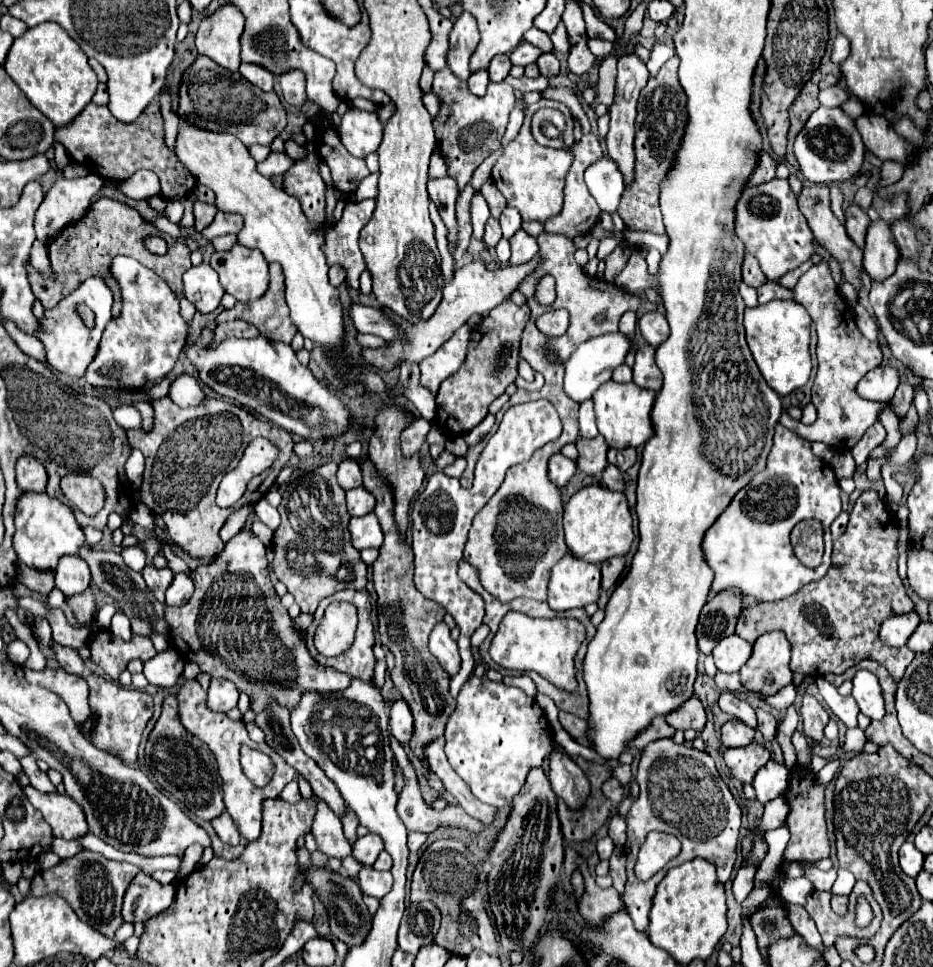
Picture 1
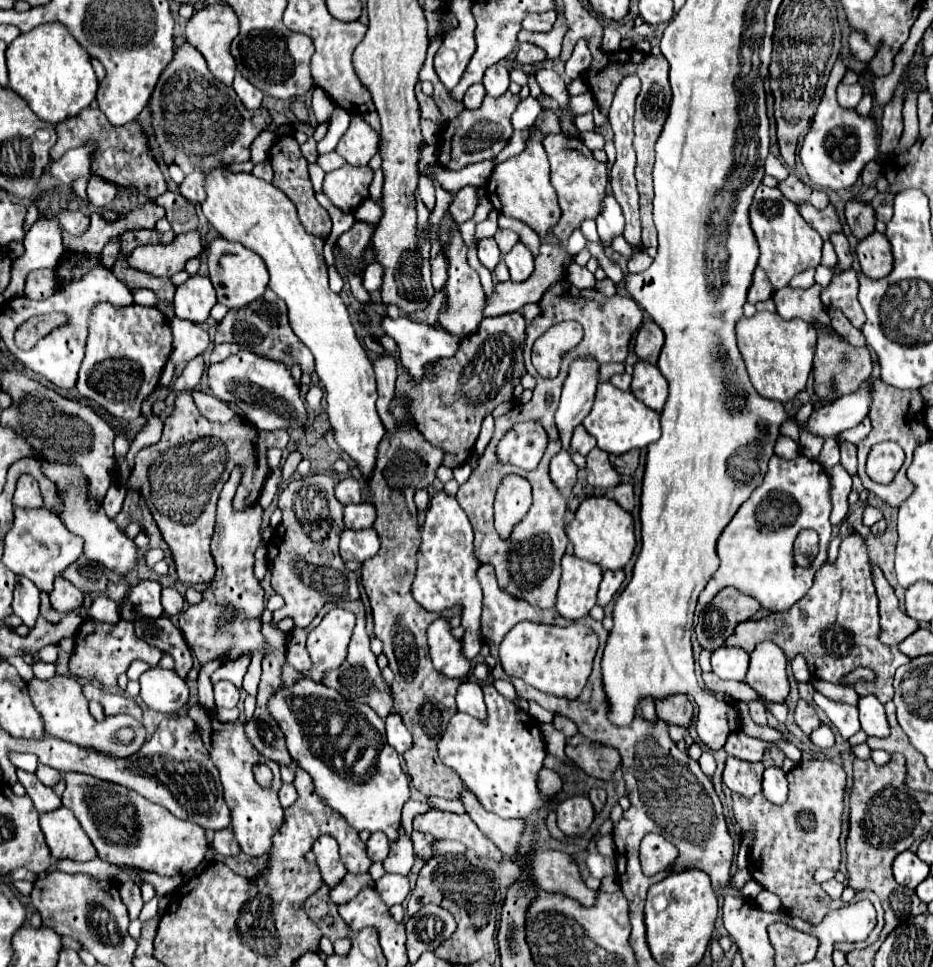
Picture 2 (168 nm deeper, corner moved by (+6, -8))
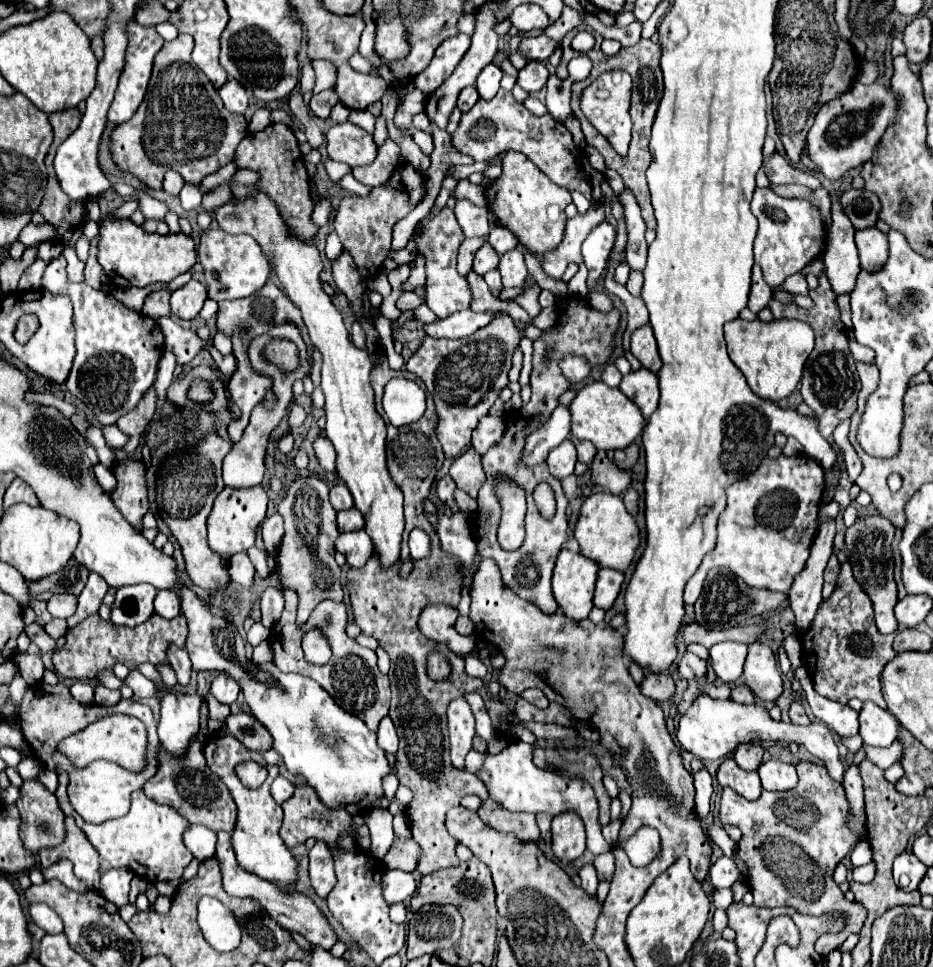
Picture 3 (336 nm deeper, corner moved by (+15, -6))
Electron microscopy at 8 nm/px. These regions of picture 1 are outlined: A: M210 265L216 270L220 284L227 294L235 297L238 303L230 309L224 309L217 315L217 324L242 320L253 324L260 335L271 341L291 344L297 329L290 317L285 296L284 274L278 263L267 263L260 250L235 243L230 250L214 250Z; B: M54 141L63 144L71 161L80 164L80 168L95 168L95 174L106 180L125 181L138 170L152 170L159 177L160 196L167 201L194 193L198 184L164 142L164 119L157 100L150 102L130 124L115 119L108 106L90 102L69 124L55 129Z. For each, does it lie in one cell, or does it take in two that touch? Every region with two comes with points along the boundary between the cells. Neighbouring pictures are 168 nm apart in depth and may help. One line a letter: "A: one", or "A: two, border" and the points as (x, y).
A: two, border (269, 263), (269, 282), (264, 292), (254, 300), (238, 302)
B: one

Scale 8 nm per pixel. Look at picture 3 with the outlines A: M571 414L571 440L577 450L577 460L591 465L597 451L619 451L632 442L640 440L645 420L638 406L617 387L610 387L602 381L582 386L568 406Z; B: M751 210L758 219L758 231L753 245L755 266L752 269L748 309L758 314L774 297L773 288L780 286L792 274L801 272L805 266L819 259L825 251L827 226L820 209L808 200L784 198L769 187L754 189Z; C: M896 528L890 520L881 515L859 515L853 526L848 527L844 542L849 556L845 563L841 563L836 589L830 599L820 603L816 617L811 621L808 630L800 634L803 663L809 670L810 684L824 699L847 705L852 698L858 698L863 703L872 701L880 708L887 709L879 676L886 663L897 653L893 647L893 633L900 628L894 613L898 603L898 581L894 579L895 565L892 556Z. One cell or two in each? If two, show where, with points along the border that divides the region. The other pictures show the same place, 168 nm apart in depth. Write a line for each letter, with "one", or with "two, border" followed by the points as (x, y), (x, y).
A: two, border (571, 437), (588, 440), (597, 450)
B: two, border (755, 264), (760, 267), (763, 279), (772, 288)
C: two, border (846, 561), (855, 581), (872, 604), (875, 626), (882, 633), (892, 635)

